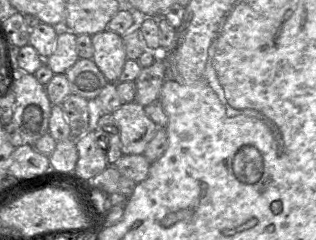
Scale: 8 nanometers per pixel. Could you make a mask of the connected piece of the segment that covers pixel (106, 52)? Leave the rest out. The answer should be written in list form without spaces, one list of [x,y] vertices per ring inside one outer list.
[[[106,29],[92,35],[92,60],[108,83],[119,82],[127,60],[123,36]]]

